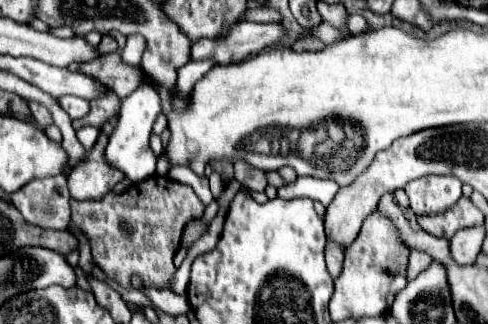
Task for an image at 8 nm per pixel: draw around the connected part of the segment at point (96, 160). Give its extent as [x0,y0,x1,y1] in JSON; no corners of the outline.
[68,133,124,201]

